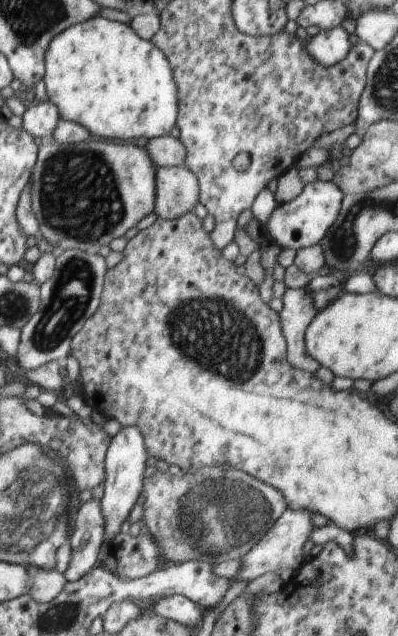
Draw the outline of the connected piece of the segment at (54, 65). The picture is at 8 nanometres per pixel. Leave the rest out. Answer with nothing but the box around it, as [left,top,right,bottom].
[44,16,178,139]

